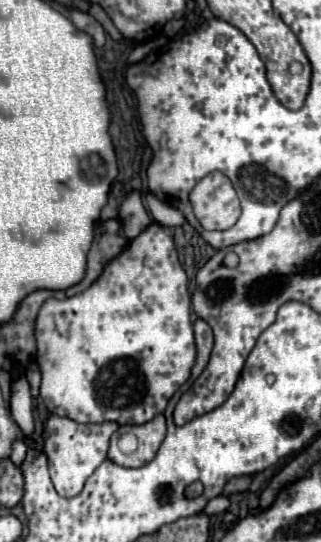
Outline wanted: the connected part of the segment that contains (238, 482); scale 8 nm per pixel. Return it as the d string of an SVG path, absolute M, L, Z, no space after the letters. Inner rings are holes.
M234 477L232 481L228 481L228 485L224 487L222 495L234 495L234 493L242 493L248 489L252 477Z

